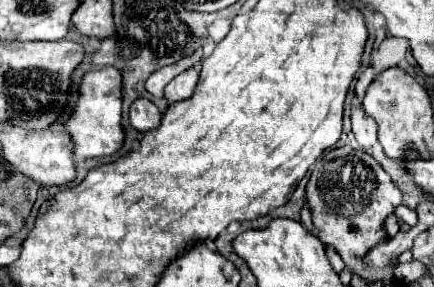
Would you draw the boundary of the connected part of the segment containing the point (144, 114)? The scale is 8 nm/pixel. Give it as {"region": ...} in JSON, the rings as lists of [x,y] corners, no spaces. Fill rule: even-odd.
{"region":[[[136,99],[130,107],[130,123],[140,133],[156,129],[160,125],[160,119],[162,119],[162,113],[150,99]]]}

